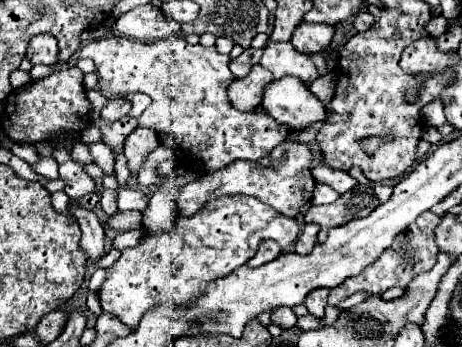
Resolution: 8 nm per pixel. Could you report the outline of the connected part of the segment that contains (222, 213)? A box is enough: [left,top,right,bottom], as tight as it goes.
[99,196,299,328]

